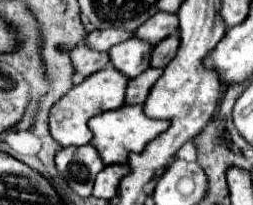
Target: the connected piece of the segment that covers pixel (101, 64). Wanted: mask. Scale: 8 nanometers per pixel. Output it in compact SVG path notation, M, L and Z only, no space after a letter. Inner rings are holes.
M82 43L72 51L72 63L74 63L74 69L78 75L88 77L88 75L104 69L110 63L110 55L90 49L88 45Z

